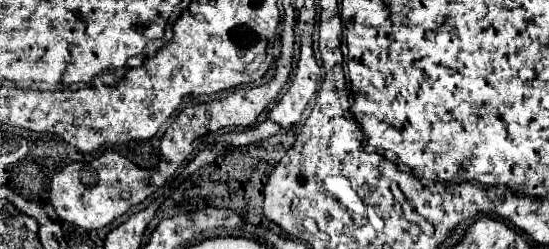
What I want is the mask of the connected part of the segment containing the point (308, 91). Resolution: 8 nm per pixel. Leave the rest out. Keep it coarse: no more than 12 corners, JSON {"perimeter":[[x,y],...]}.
{"perimeter":[[302,44],[296,76],[268,118],[294,126],[320,82],[312,44]]}

